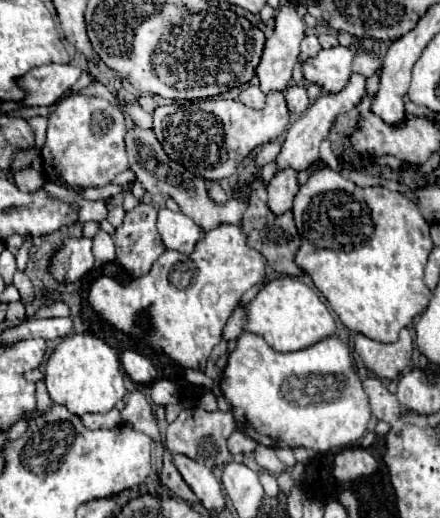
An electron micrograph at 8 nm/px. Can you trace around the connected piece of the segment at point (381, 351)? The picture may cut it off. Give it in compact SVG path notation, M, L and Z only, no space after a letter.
M407 329L401 331L395 343L379 343L365 335L355 335L355 351L361 355L365 367L377 377L395 381L411 359L413 341Z

